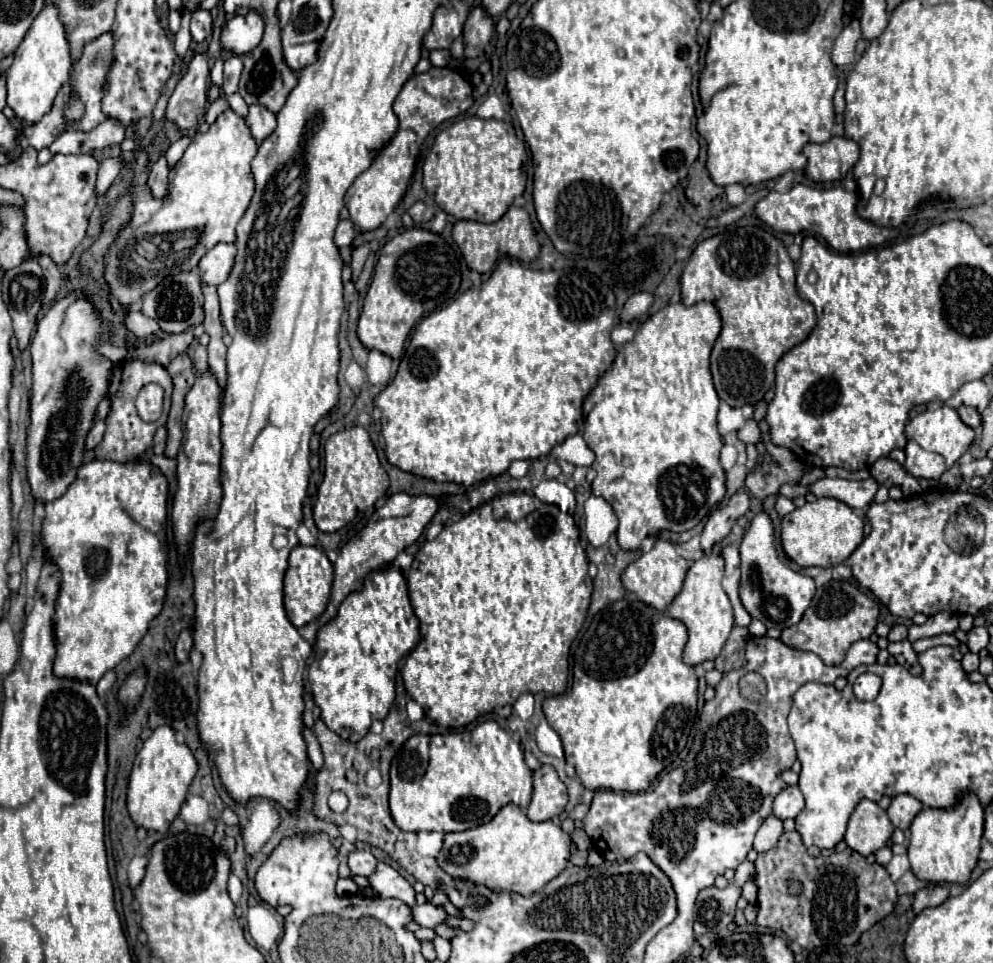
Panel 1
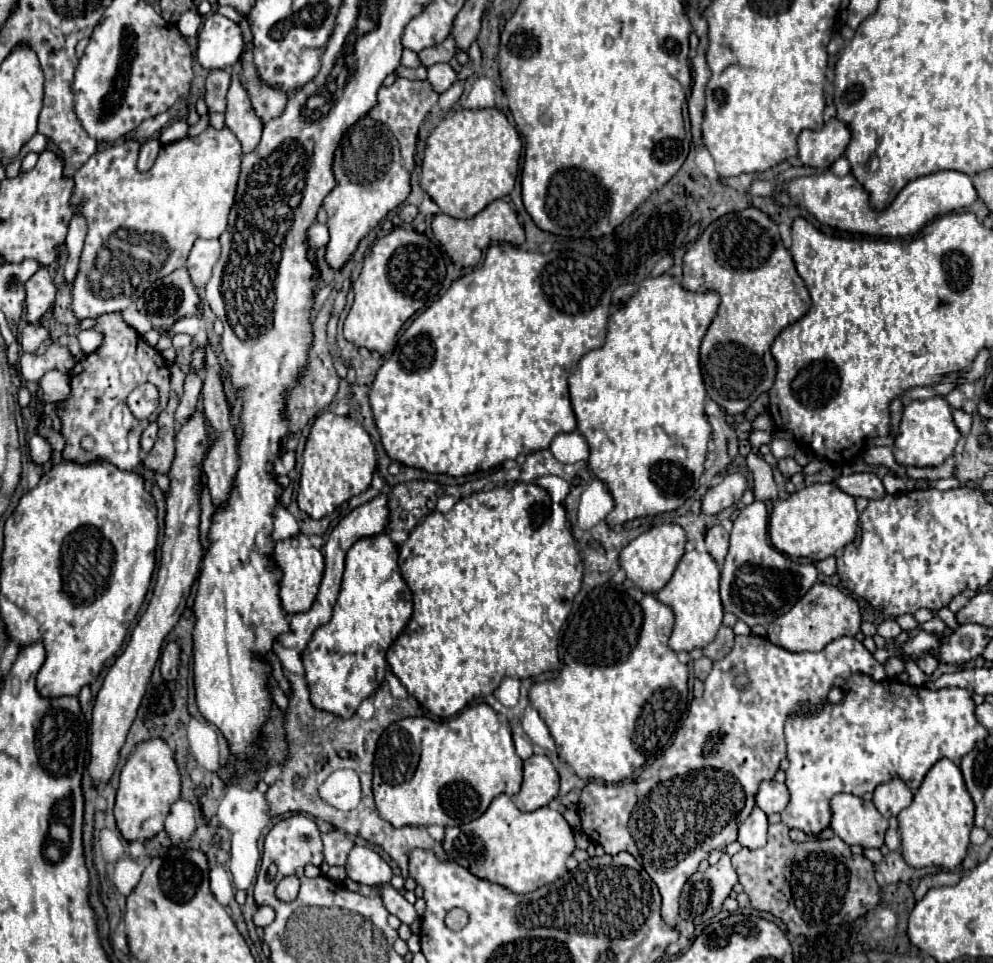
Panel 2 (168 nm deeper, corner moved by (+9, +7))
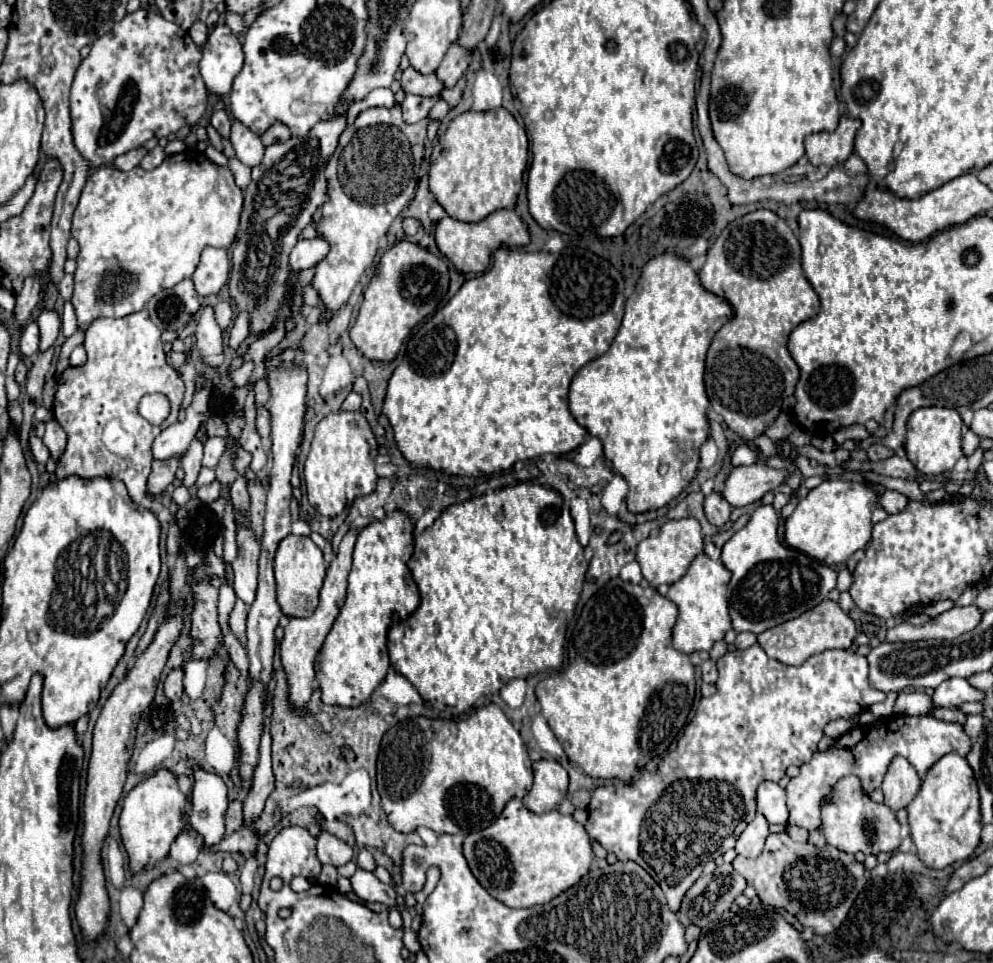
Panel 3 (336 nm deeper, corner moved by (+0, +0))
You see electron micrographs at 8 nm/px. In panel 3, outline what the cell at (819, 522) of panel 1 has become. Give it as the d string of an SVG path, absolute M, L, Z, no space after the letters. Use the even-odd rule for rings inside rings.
M827 479L797 503L785 523L785 543L821 563L841 565L871 541L871 513L877 505L879 493L869 483Z

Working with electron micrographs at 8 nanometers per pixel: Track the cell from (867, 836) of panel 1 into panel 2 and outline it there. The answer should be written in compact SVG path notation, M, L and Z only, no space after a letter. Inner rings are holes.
M838 794L832 800L830 828L846 844L858 844L862 848L880 848L888 820L876 810L872 802L866 802L854 794Z

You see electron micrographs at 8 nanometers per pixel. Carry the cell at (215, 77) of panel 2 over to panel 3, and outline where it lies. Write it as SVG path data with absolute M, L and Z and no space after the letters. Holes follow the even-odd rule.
M219 101L219 103L215 105L215 111L213 111L213 115L211 115L211 125L217 129L217 133L219 133L223 139L229 137L231 117L229 117L229 113L227 113L223 101Z

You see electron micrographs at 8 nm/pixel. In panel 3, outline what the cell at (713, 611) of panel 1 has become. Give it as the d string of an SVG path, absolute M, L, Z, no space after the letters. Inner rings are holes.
M705 553L697 555L687 573L671 583L667 597L679 607L679 617L673 627L673 647L683 653L693 651L711 651L715 641L721 641L731 629L729 605L727 605L727 583L731 579L731 571L721 563L709 559Z

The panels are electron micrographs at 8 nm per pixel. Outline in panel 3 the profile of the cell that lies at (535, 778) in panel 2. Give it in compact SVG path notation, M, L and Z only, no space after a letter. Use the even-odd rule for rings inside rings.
M539 759L533 763L533 785L531 785L531 791L527 795L527 801L523 799L523 803L527 805L529 811L533 813L547 813L547 811L553 811L557 809L557 805L561 803L561 799L565 797L567 793L567 785L569 785L569 779L567 779L567 771L553 759Z

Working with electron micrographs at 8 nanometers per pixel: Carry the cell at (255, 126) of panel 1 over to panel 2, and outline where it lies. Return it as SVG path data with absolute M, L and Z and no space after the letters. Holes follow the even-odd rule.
M238 76L232 78L230 90L228 90L228 108L226 108L226 126L236 134L236 138L242 144L242 152L252 152L262 134L262 120L256 116L252 102L242 88Z

